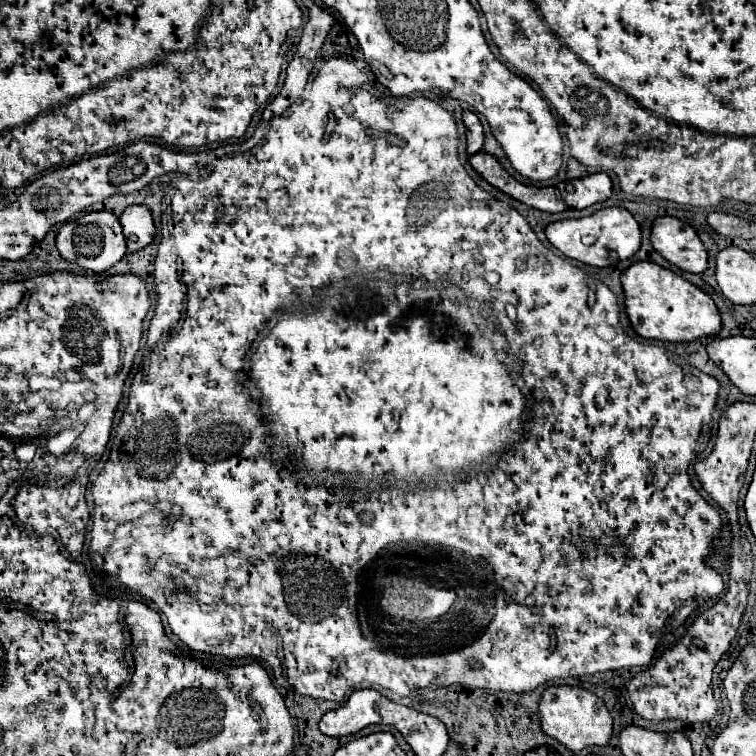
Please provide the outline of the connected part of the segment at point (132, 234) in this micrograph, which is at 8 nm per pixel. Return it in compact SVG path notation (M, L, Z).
M130 205L120 215L120 223L124 227L124 237L130 251L138 251L152 243L156 227L152 221L152 213L146 205Z

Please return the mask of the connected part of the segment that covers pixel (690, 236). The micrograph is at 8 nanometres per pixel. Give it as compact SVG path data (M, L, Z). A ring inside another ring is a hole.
M658 217L652 223L650 243L656 253L660 253L666 261L670 261L682 271L706 271L706 249L690 225L680 223L674 217Z

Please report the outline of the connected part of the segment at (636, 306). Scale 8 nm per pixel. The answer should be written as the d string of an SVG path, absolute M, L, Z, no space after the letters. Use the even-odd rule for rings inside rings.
M638 261L622 273L620 281L624 289L626 315L632 329L640 337L688 343L700 337L716 335L720 331L722 319L714 301L674 271L664 269L652 261Z

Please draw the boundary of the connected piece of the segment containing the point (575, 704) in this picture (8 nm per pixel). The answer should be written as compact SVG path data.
M548 687L540 701L540 723L546 735L558 739L570 751L578 753L590 745L608 745L612 739L612 717L602 699L580 687Z

